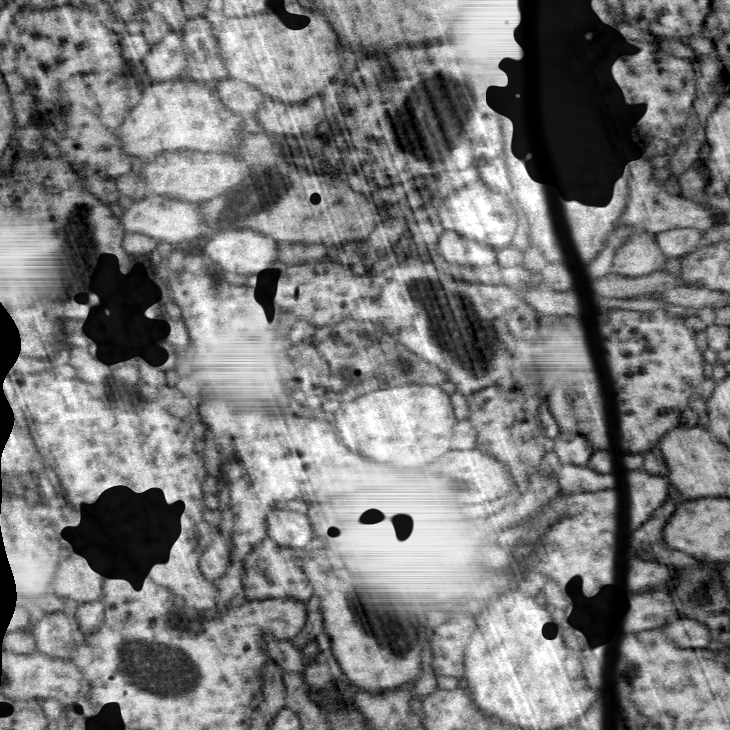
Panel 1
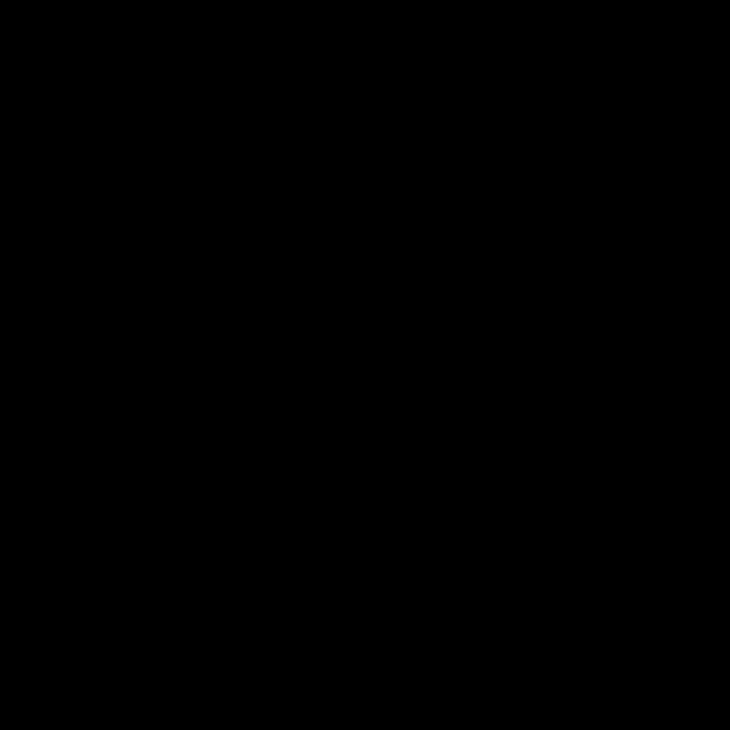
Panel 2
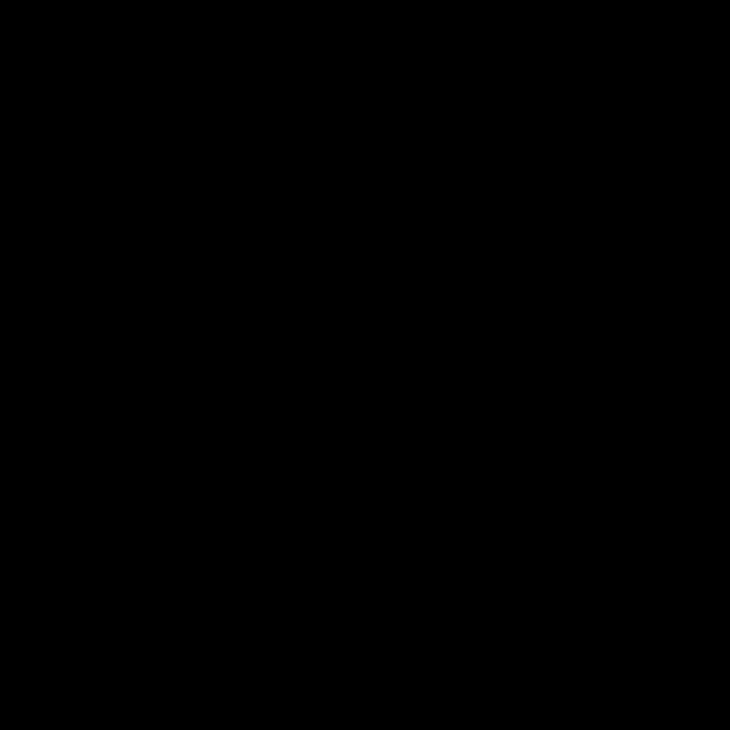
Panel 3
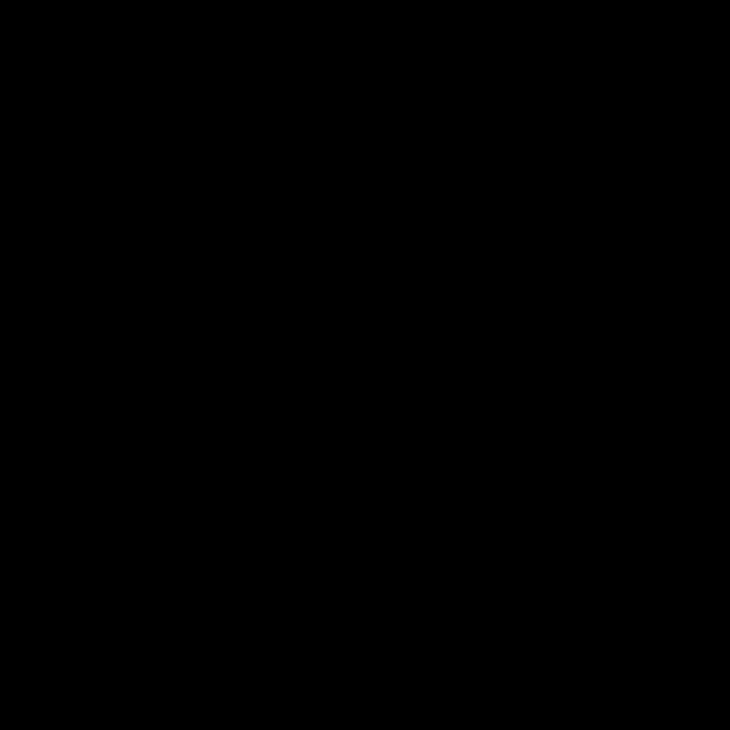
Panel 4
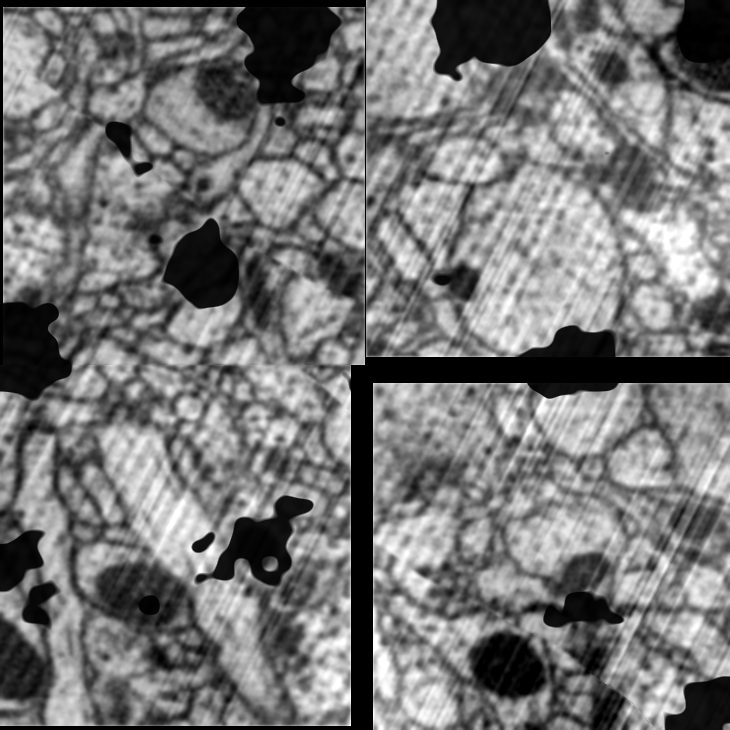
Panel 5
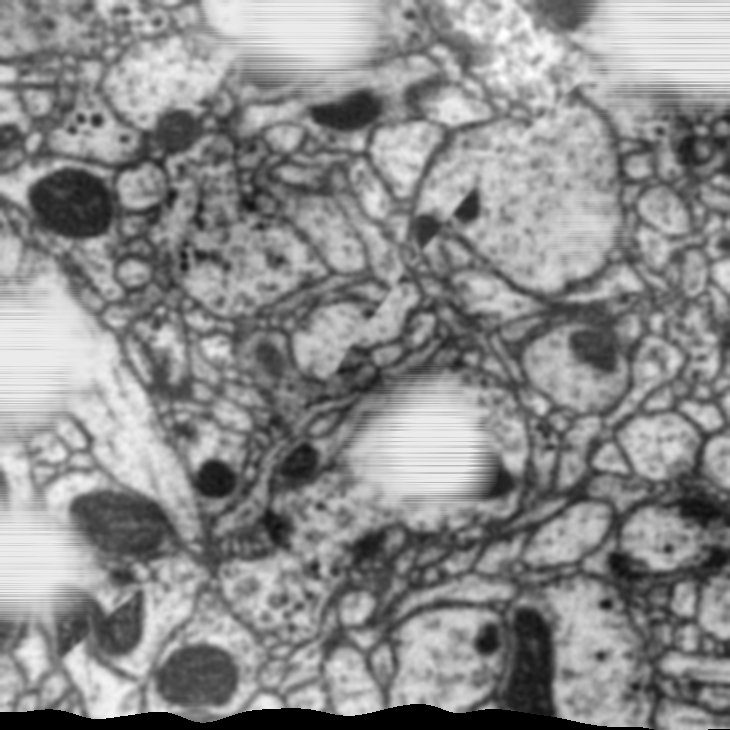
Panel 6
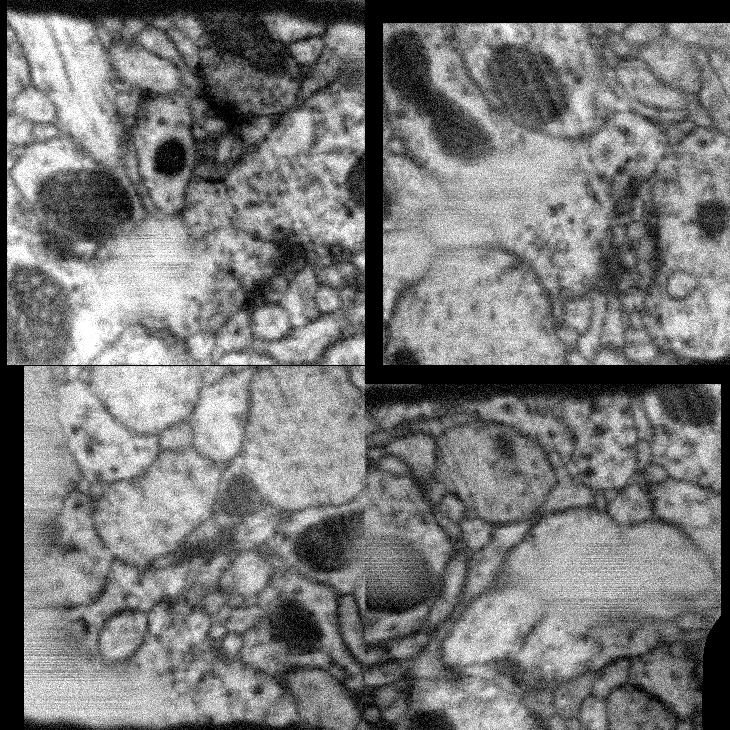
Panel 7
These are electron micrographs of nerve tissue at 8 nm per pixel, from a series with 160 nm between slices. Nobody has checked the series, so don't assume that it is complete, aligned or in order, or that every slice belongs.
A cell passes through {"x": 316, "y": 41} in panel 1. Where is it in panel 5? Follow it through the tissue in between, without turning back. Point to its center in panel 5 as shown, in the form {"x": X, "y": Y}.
{"x": 584, "y": 412}

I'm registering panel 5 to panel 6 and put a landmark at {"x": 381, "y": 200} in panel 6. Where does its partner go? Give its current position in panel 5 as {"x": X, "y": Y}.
{"x": 418, "y": 259}

